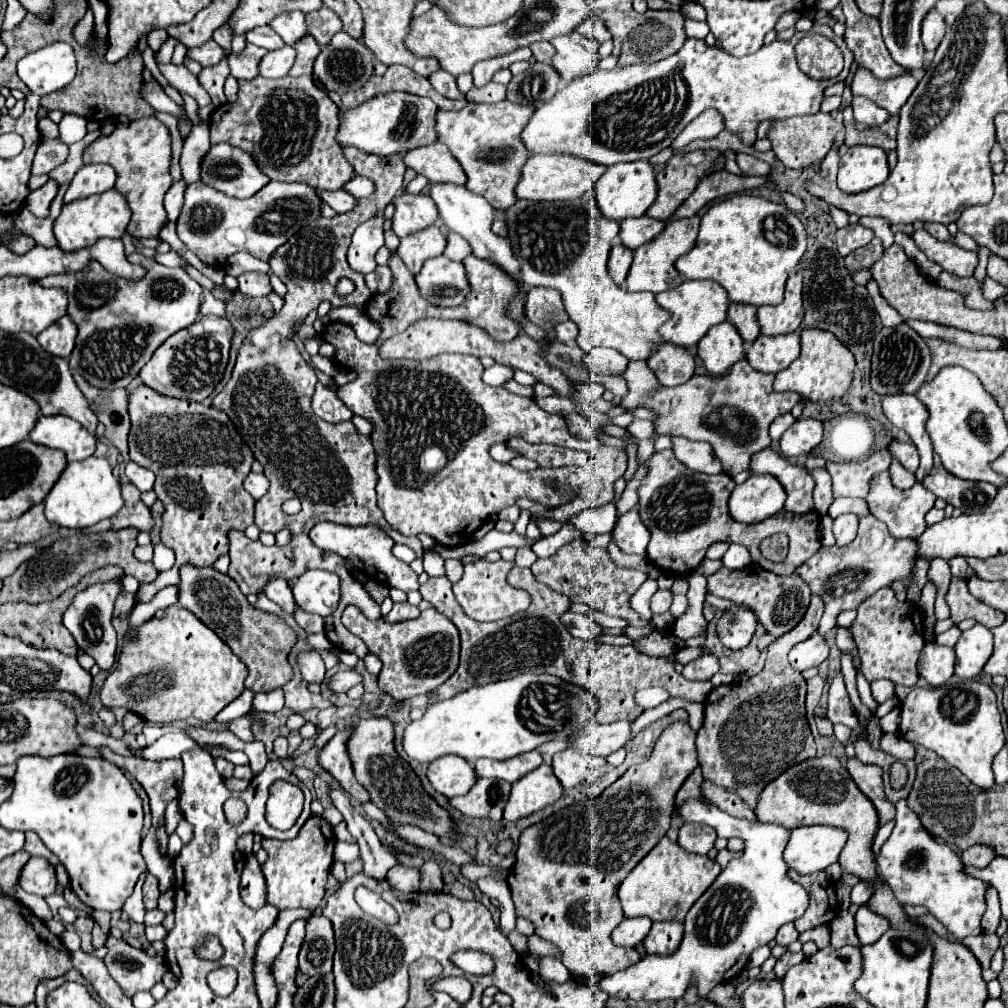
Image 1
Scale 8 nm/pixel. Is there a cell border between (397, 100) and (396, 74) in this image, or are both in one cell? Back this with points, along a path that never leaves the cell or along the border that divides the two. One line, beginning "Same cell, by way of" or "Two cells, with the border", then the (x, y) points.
Two cells, with the border (340, 112), (364, 103), (377, 93), (389, 91), (404, 91), (413, 95), (428, 97), (437, 104), (438, 110)

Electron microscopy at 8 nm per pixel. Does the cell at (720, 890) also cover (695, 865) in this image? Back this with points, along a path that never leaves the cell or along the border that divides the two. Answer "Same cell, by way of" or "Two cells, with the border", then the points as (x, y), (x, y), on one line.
Two cells, with the border (682, 922), (688, 916), (689, 909), (692, 909), (692, 906), (699, 900), (699, 897), (717, 879), (722, 868)

